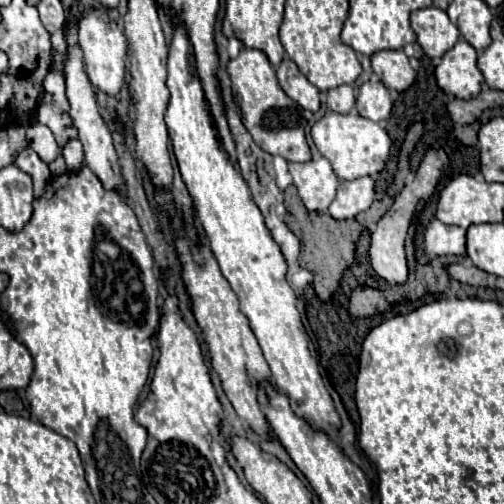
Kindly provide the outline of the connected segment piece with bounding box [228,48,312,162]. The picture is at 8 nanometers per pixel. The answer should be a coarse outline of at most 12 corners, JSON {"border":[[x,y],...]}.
{"border":[[262,50],[228,62],[244,126],[268,154],[308,162],[302,110]]}

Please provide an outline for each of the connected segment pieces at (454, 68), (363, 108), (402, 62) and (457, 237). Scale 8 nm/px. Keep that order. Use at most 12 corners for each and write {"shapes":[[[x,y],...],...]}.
{"shapes":[[[464,38],[442,56],[436,80],[446,94],[472,100],[484,76]],[[380,80],[364,82],[358,114],[374,122],[390,118],[390,90]],[[404,50],[372,56],[374,74],[404,92],[416,74]],[[434,218],[424,248],[432,258],[466,254],[466,230]]]}

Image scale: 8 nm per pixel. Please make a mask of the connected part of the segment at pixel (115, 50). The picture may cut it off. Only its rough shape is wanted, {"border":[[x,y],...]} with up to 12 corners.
{"border":[[104,10],[84,12],[78,42],[90,84],[116,96],[126,36]]}

